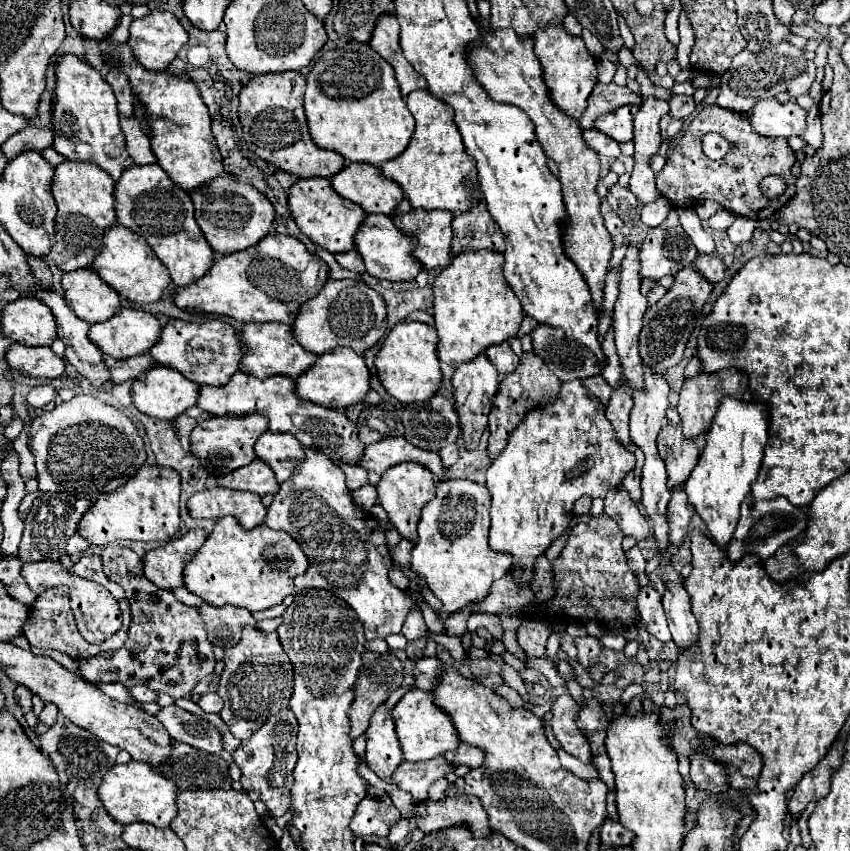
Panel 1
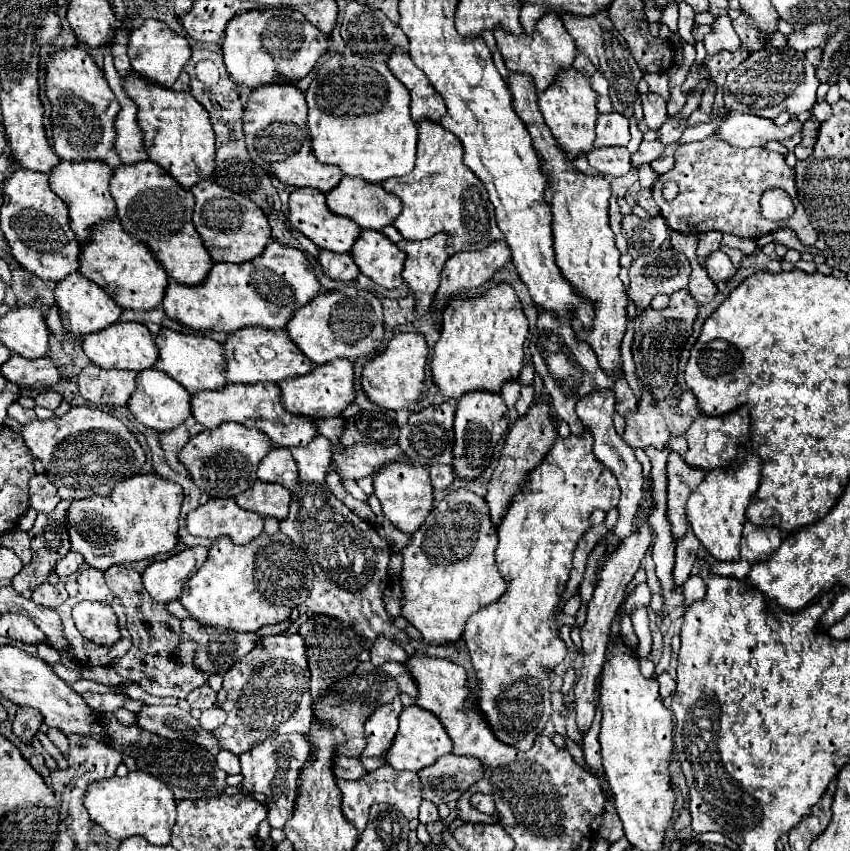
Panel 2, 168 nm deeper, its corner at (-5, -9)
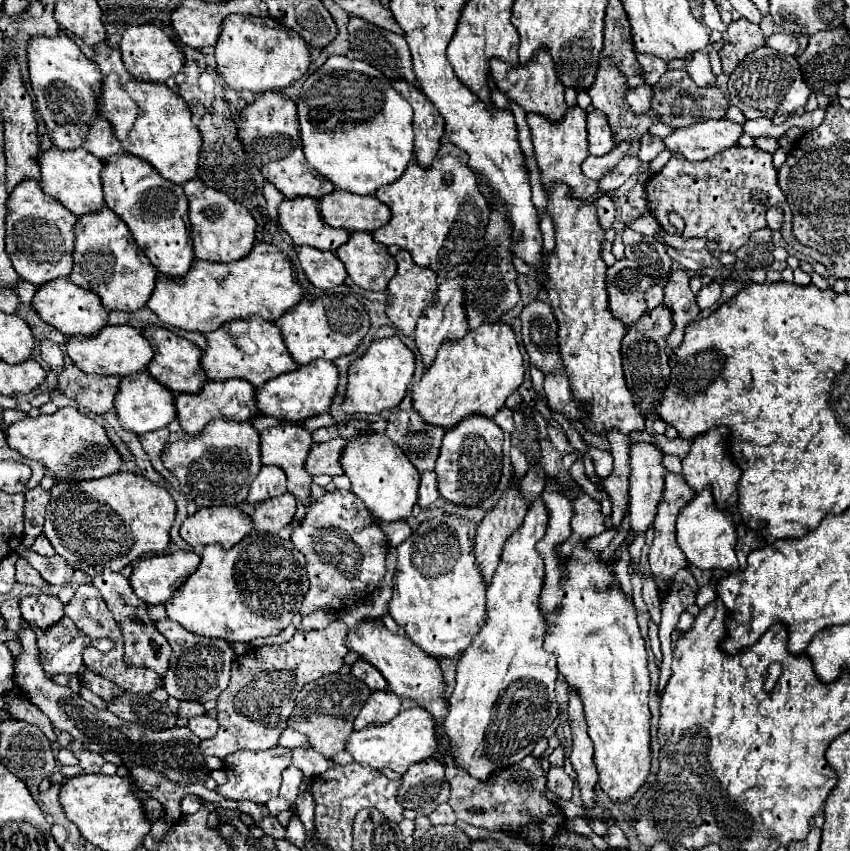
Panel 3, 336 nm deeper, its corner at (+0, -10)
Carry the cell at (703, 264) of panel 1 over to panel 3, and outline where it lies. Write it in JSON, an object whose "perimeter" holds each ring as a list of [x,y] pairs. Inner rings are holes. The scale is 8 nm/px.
{"perimeter":[[[686,270],[672,272],[670,278],[664,282],[664,300],[662,300],[662,304],[666,308],[670,308],[672,324],[674,324],[674,330],[668,334],[666,342],[672,348],[682,342],[686,324],[696,320],[698,314],[700,314],[700,310],[696,308],[696,296],[690,292],[688,282],[690,282],[690,278],[688,278]]]}

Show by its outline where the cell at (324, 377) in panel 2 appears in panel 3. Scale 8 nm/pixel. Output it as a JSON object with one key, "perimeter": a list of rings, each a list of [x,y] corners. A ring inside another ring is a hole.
{"perimeter":[[[314,360],[312,364],[298,366],[294,372],[286,372],[268,380],[262,388],[256,390],[256,406],[264,416],[272,416],[278,420],[302,422],[316,414],[328,412],[330,402],[336,394],[338,384],[338,370],[328,360]]]}

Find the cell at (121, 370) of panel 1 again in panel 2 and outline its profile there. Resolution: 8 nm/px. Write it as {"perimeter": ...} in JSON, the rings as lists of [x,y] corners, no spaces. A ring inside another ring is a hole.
{"perimeter":[[[89,365],[79,373],[77,385],[83,399],[95,405],[117,407],[125,405],[135,391],[137,373],[119,371],[119,369],[101,369],[97,365]]]}

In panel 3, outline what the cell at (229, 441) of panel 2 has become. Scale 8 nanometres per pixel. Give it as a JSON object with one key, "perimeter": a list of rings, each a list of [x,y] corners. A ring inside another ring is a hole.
{"perimeter":[[[212,420],[200,434],[168,444],[162,454],[162,462],[178,478],[182,494],[188,500],[194,500],[196,506],[238,506],[240,502],[246,500],[248,488],[250,488],[252,480],[258,476],[258,470],[262,468],[258,436],[260,434],[256,432],[256,428],[252,428],[248,422]]]}

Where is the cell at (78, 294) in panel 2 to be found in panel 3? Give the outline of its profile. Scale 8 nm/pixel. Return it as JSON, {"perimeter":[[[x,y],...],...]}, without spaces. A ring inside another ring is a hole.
{"perimeter":[[[60,278],[60,280],[52,280],[48,284],[42,284],[32,298],[32,308],[46,324],[54,326],[64,336],[76,336],[76,334],[92,336],[102,326],[108,324],[108,312],[100,304],[100,298],[94,292],[88,292],[88,290],[72,284],[72,280],[68,280],[68,278]]]}

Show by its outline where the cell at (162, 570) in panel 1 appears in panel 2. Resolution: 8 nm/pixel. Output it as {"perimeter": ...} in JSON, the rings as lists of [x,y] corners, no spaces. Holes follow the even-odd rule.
{"perimeter":[[[187,547],[175,555],[171,555],[165,561],[155,561],[143,571],[143,585],[147,593],[159,601],[169,603],[173,599],[179,599],[181,589],[189,581],[189,577],[205,563],[207,549]]]}

